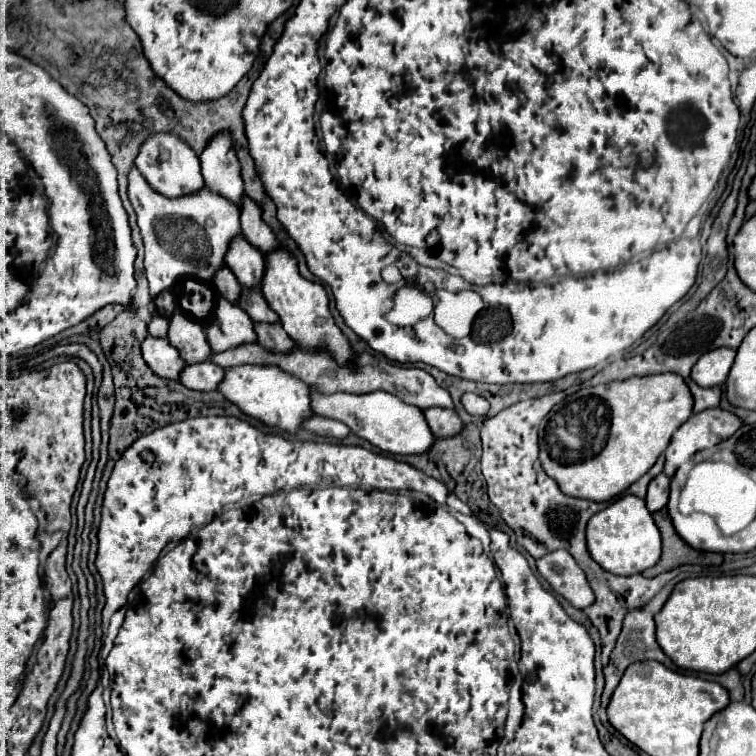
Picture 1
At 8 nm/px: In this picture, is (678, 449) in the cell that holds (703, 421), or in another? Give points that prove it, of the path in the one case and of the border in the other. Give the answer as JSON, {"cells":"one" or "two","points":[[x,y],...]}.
{"cells":"one","points":[[692,436]]}

